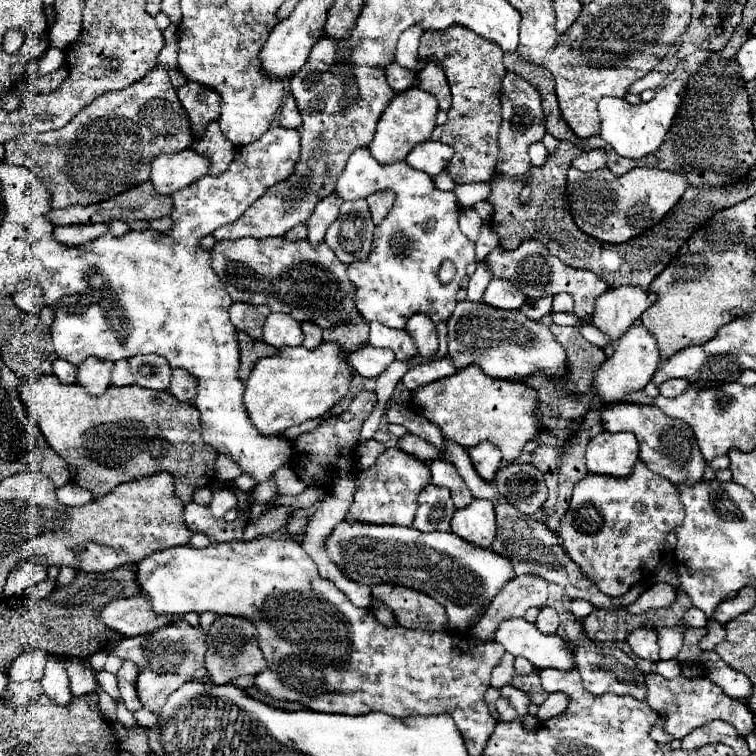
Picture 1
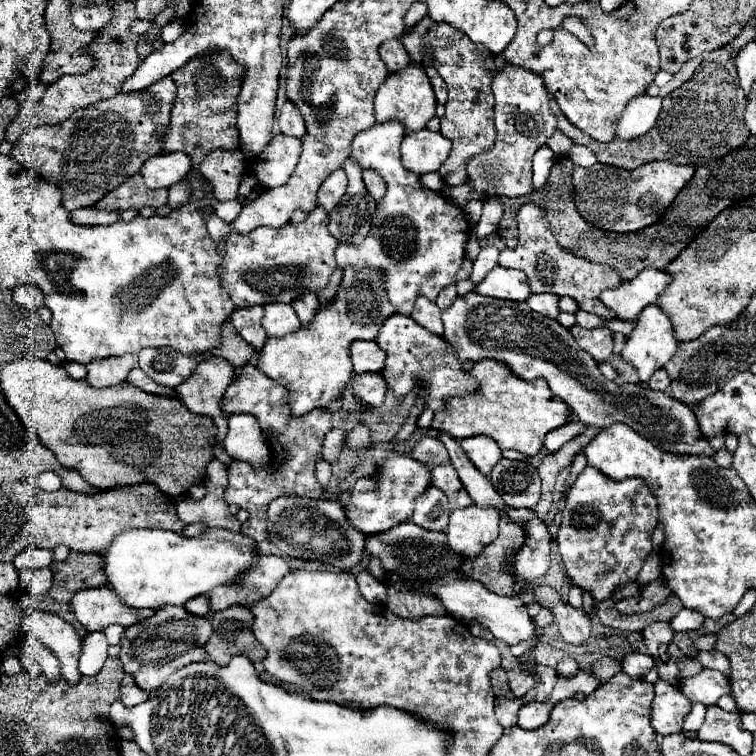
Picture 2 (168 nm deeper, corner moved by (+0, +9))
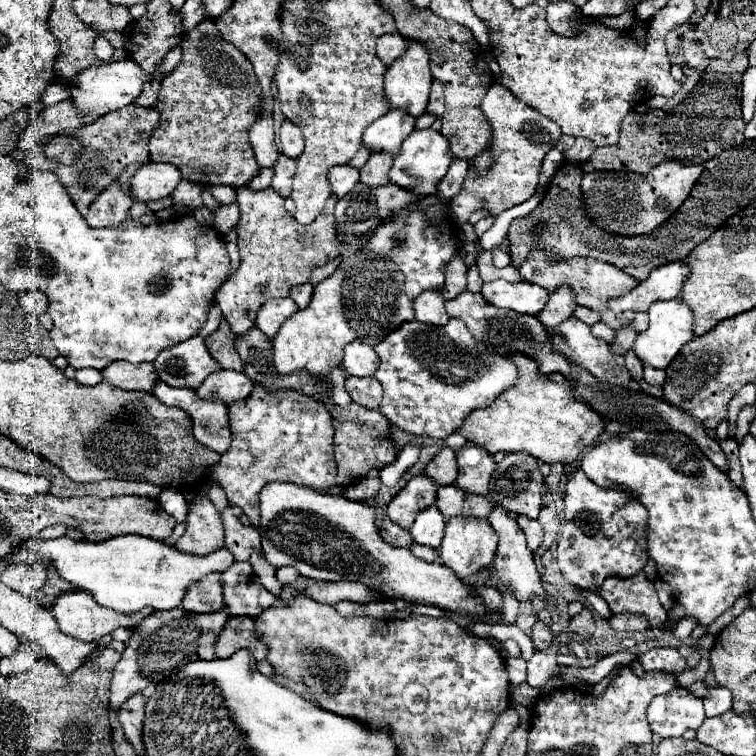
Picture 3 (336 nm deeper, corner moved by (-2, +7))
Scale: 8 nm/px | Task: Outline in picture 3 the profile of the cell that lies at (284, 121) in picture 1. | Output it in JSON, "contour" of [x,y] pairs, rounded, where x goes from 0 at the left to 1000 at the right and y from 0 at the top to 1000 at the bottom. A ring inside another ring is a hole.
{"contour":[[[377,157],[369,171],[369,189],[372,189],[372,202],[388,210],[393,210],[401,202],[401,192],[403,192],[398,171],[382,157]]]}

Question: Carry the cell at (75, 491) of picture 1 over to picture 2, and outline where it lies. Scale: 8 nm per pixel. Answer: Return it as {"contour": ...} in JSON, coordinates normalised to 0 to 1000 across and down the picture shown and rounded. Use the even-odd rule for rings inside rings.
{"contour":[[[62,623],[62,626],[49,628],[44,634],[44,642],[52,644],[52,647],[57,647],[57,649],[75,649],[75,647],[81,647],[81,634],[70,623]]]}

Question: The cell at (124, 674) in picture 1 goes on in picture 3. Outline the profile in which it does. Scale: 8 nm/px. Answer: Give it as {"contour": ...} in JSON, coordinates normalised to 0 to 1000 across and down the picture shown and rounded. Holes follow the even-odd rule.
{"contour":[[[179,917],[171,922],[160,938],[157,938],[157,956],[165,967],[165,975],[179,988],[181,999],[189,999],[189,980],[187,980],[187,962],[189,962],[189,946],[192,946],[192,930],[194,925],[187,917]]]}

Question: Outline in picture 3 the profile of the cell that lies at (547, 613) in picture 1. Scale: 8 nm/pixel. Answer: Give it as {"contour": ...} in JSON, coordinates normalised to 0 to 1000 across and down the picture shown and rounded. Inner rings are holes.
{"contour":[[[708,821],[702,845],[708,851],[708,858],[724,858],[731,851],[731,837],[729,837],[729,832],[718,821]]]}

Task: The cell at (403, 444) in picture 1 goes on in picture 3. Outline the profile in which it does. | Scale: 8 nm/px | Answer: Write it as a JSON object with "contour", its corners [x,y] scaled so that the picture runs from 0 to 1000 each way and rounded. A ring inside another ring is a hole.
{"contour":[[[583,591],[581,599],[565,612],[562,628],[567,628],[578,642],[597,642],[604,631],[604,607],[594,591]]]}

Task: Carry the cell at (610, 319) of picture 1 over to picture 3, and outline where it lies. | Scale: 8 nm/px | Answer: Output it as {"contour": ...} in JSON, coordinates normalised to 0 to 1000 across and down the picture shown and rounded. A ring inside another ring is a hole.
{"contour":[[[885,348],[861,358],[861,364],[832,388],[806,396],[806,409],[813,414],[824,411],[856,411],[869,398],[893,396],[909,369],[911,353],[903,348]]]}

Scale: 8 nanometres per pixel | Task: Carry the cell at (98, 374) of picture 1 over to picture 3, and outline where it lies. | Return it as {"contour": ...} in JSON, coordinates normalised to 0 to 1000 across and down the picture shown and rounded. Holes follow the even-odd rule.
{"contour":[[[149,478],[134,491],[134,496],[144,509],[179,517],[200,517],[197,509],[208,501],[208,493],[202,493],[202,480],[176,483],[168,478]]]}

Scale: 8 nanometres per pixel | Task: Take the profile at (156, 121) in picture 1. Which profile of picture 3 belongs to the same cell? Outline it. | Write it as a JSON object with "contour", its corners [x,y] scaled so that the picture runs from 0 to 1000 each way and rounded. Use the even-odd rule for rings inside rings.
{"contour":[[[165,139],[155,147],[139,149],[107,171],[57,181],[46,194],[36,200],[33,216],[52,226],[67,226],[78,234],[89,250],[102,279],[112,284],[126,261],[139,253],[149,239],[157,237],[168,218],[197,216],[197,181],[208,171],[210,147],[205,142]]]}

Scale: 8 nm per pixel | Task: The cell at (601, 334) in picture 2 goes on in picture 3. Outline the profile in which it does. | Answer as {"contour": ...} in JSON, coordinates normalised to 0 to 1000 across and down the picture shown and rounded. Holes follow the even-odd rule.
{"contour":[[[832,430],[824,433],[824,435],[816,435],[816,438],[813,438],[813,448],[811,448],[811,454],[806,454],[808,467],[821,467],[821,470],[824,470],[829,462],[837,459],[840,446],[843,446],[843,440],[840,440]]]}

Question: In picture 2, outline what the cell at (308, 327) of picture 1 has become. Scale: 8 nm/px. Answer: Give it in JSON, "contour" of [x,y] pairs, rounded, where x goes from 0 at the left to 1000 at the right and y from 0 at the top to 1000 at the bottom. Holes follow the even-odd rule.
{"contour":[[[403,385],[403,388],[396,390],[396,396],[390,396],[390,401],[385,401],[385,403],[388,403],[388,409],[393,411],[393,417],[396,417],[396,422],[398,422],[401,430],[406,430],[406,427],[414,422],[417,411],[422,409],[422,398],[419,398],[419,390],[417,390],[414,385]]]}

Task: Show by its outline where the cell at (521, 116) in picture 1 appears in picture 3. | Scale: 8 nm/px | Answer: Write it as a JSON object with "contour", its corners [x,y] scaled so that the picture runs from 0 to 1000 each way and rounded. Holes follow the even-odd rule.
{"contour":[[[652,110],[647,115],[642,131],[636,134],[636,144],[652,165],[652,192],[649,192],[652,216],[636,231],[620,218],[610,253],[604,261],[597,263],[594,271],[594,282],[607,298],[615,298],[620,284],[631,276],[644,276],[649,284],[657,284],[684,269],[697,266],[708,255],[710,231],[721,202],[726,202],[742,181],[742,171],[734,160],[716,152],[689,131],[679,128],[679,123],[663,110]]]}

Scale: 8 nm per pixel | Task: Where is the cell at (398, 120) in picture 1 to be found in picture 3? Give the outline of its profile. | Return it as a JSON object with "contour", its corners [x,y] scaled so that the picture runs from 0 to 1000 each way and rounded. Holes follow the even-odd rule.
{"contour":[[[549,54],[538,62],[536,73],[520,81],[509,97],[509,131],[515,134],[517,144],[536,144],[549,157],[565,147],[567,136],[567,115],[570,115],[570,94],[567,94],[567,75],[560,60],[549,60]]]}

